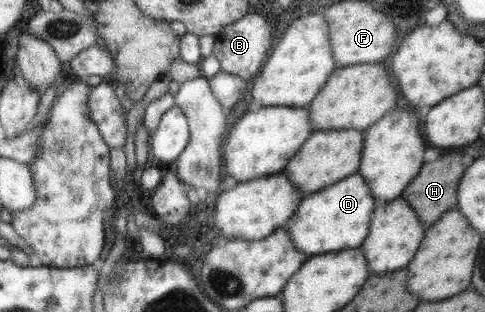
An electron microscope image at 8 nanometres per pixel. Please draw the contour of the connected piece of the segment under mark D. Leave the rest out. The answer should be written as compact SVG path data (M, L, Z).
M359 173L347 176L337 184L321 188L313 194L306 193L285 226L295 248L309 256L360 248L369 234L371 217L377 204L370 193L367 182Z

